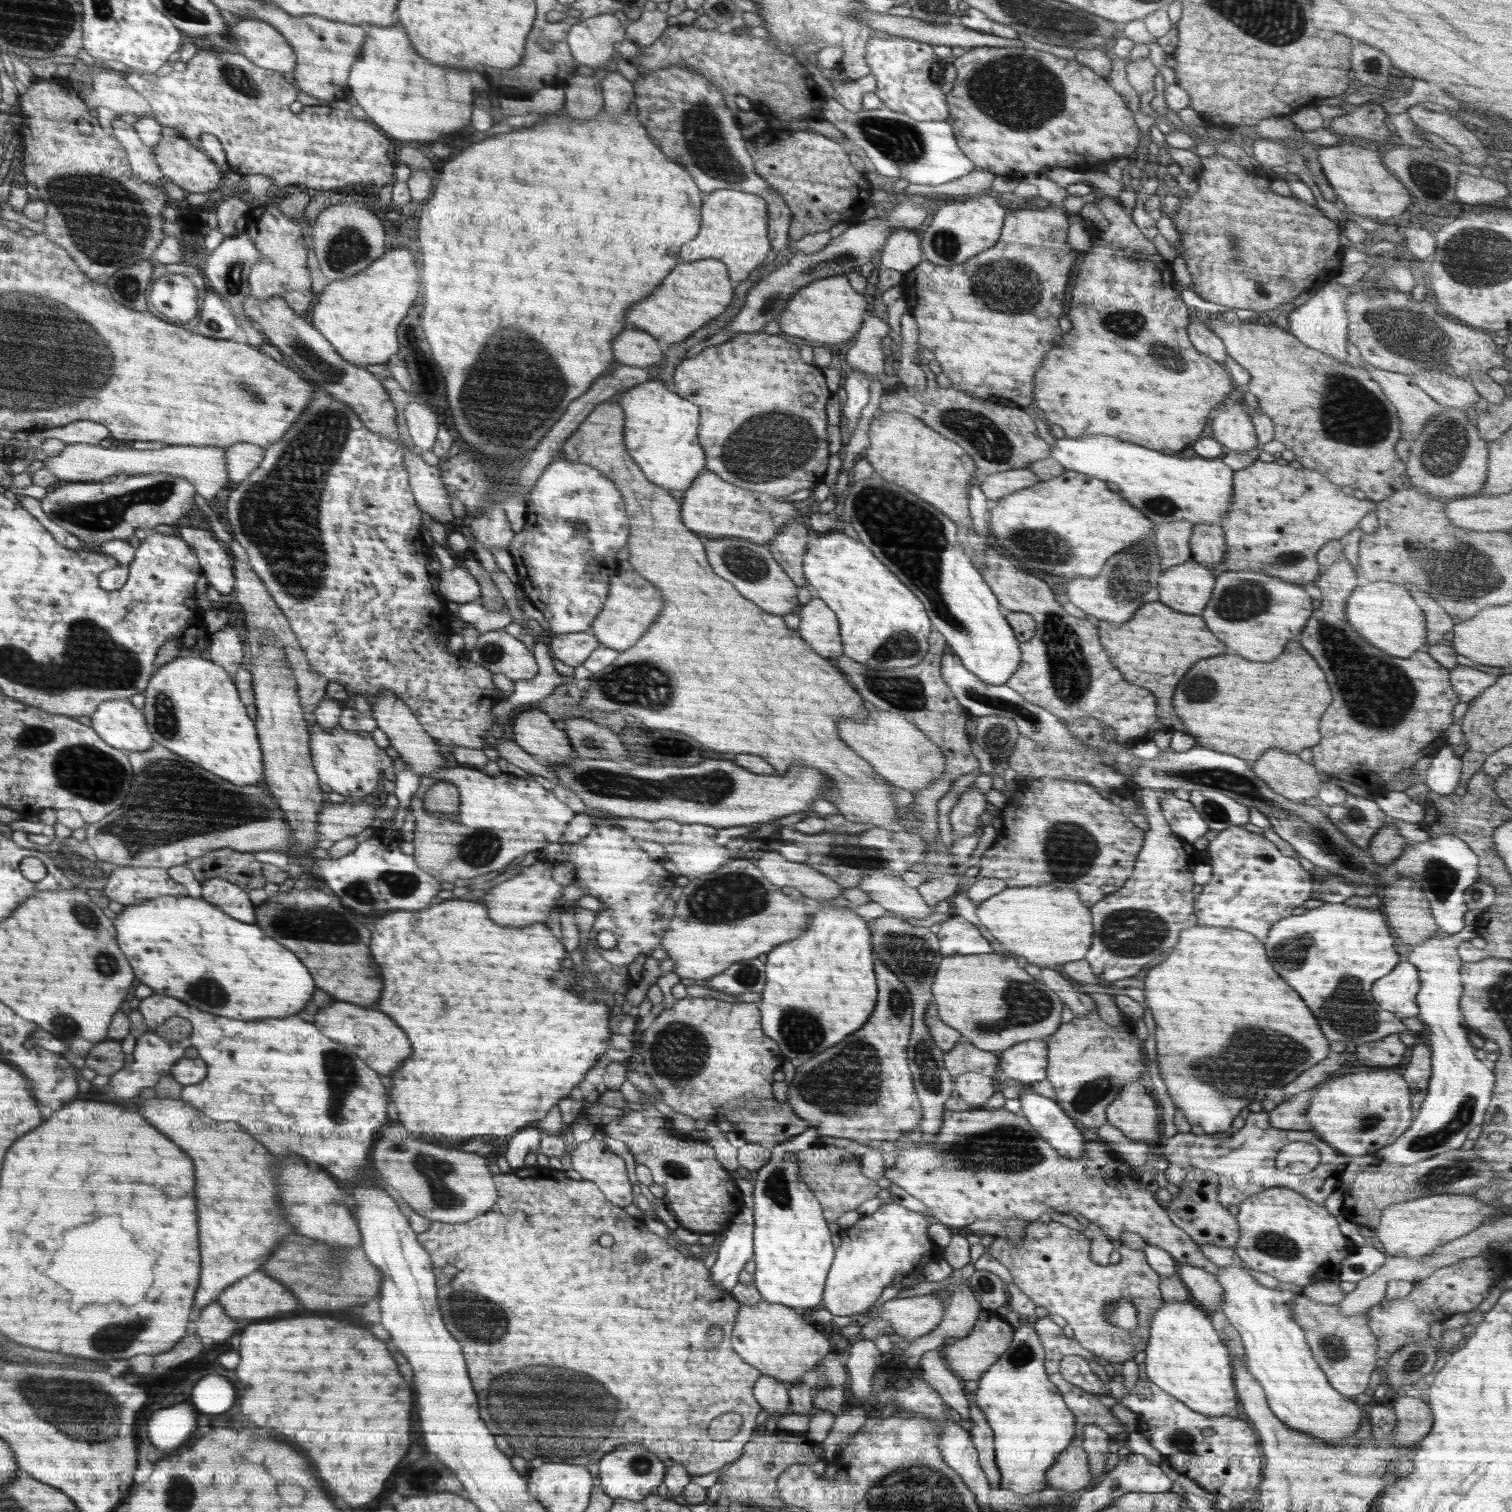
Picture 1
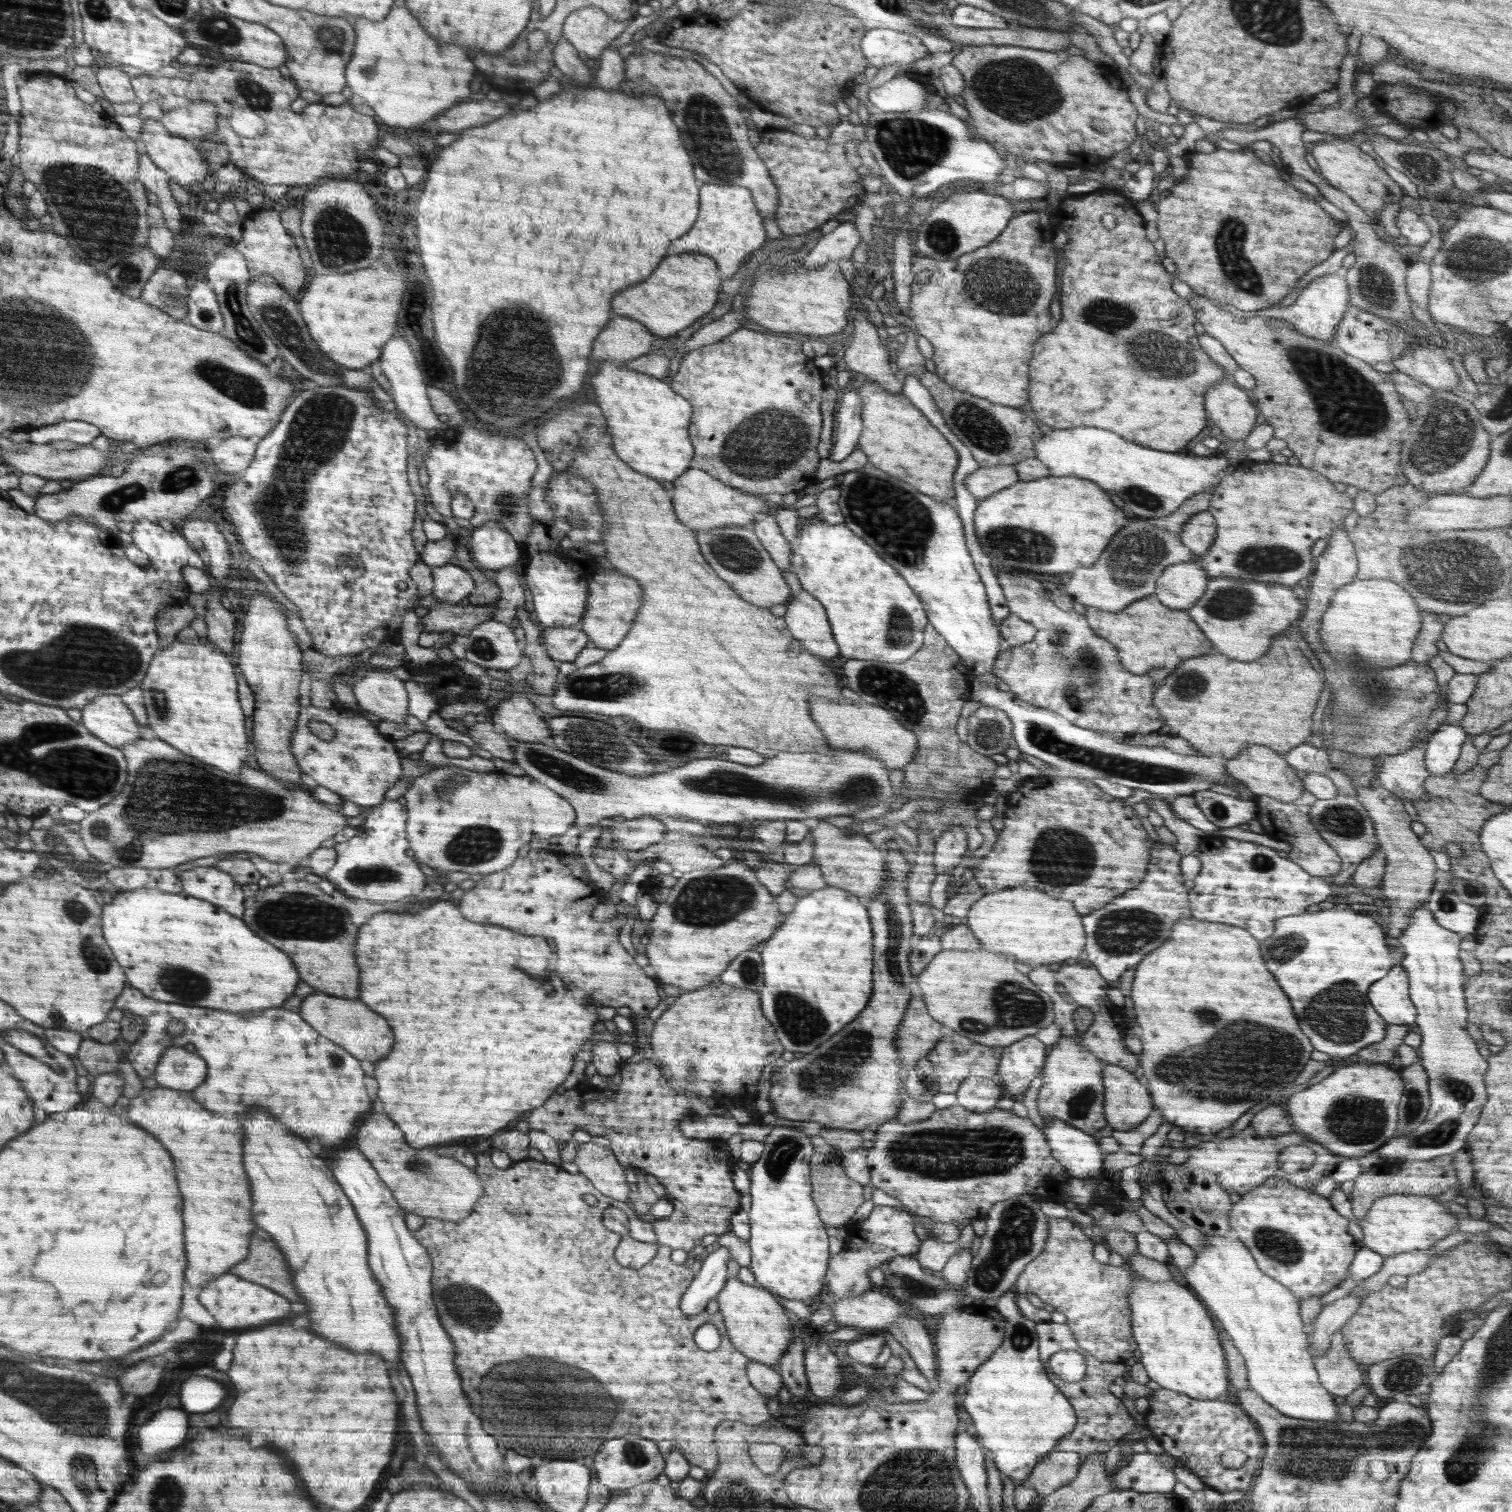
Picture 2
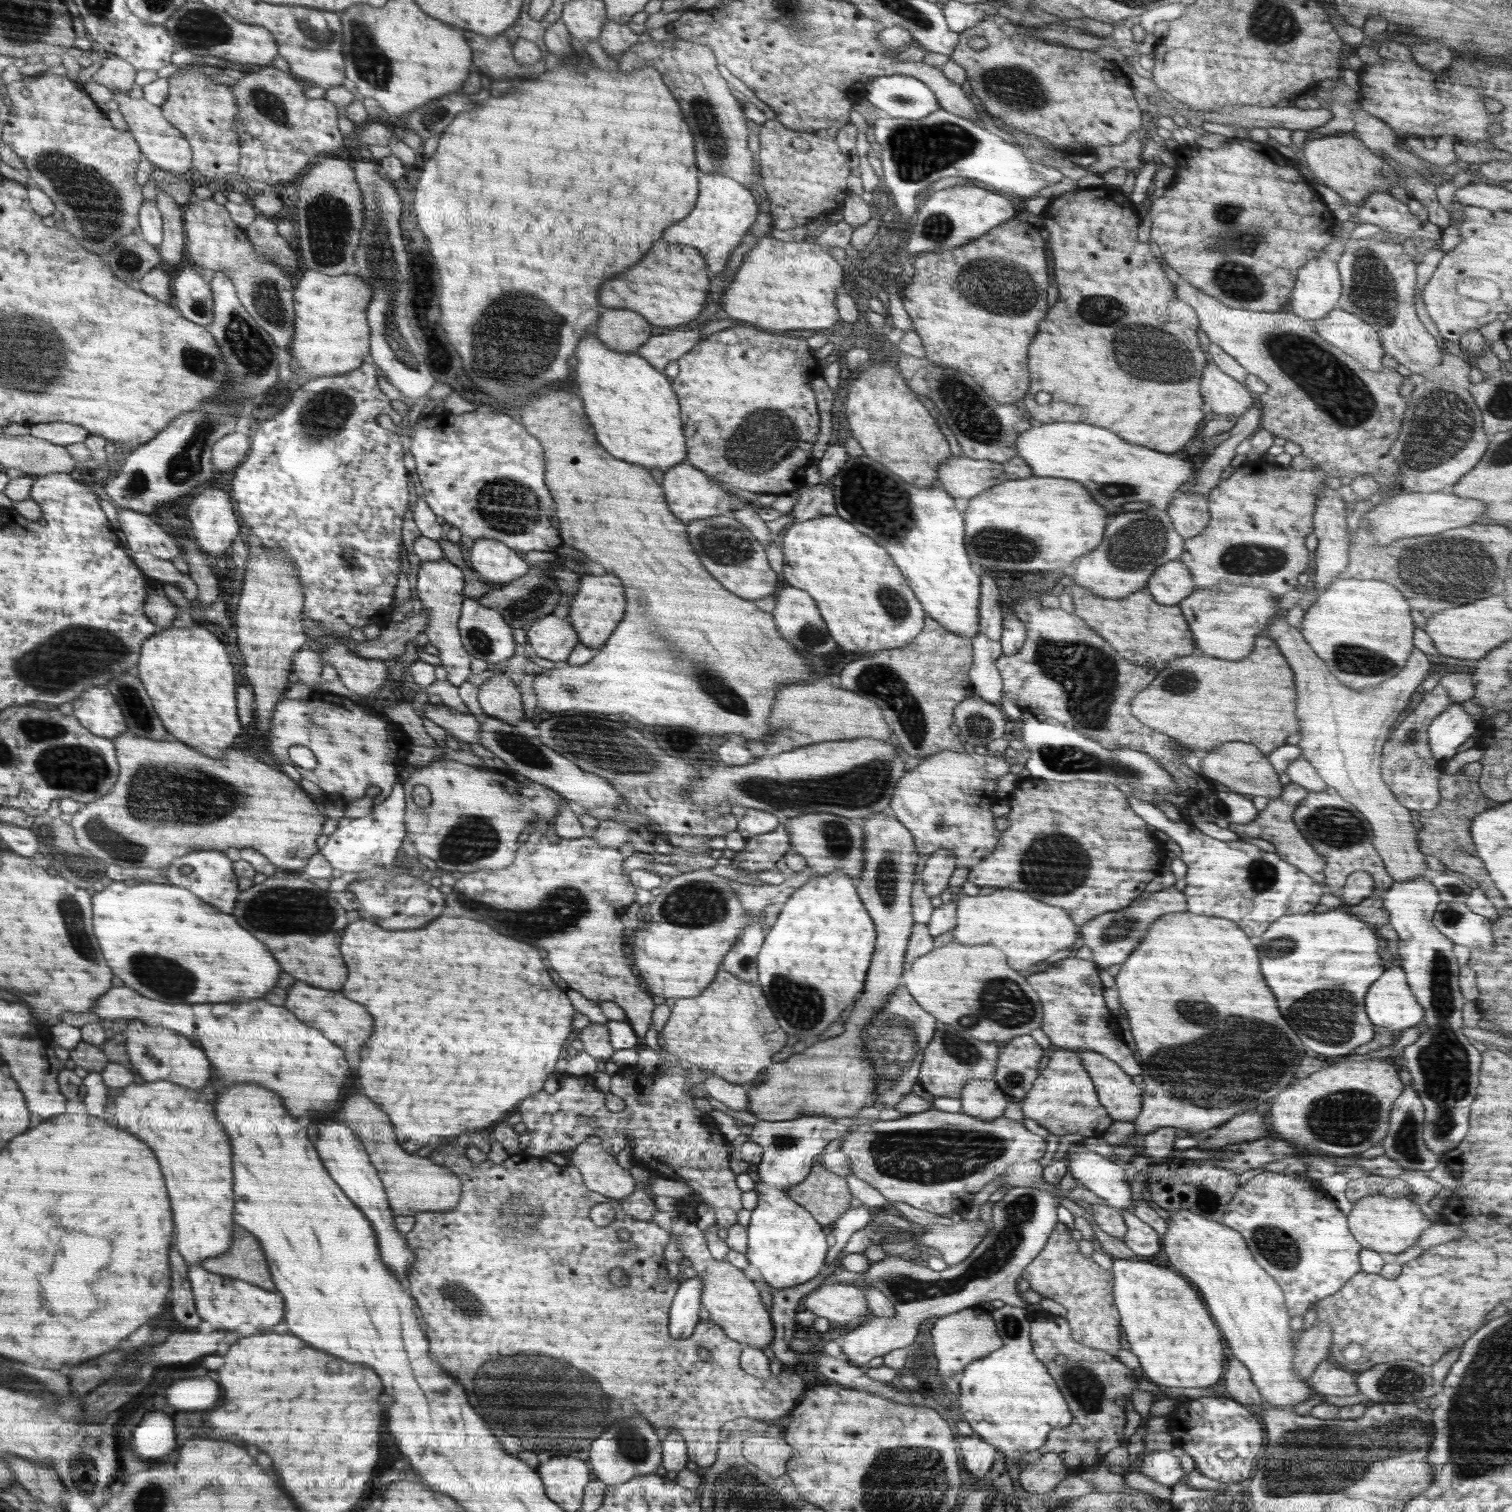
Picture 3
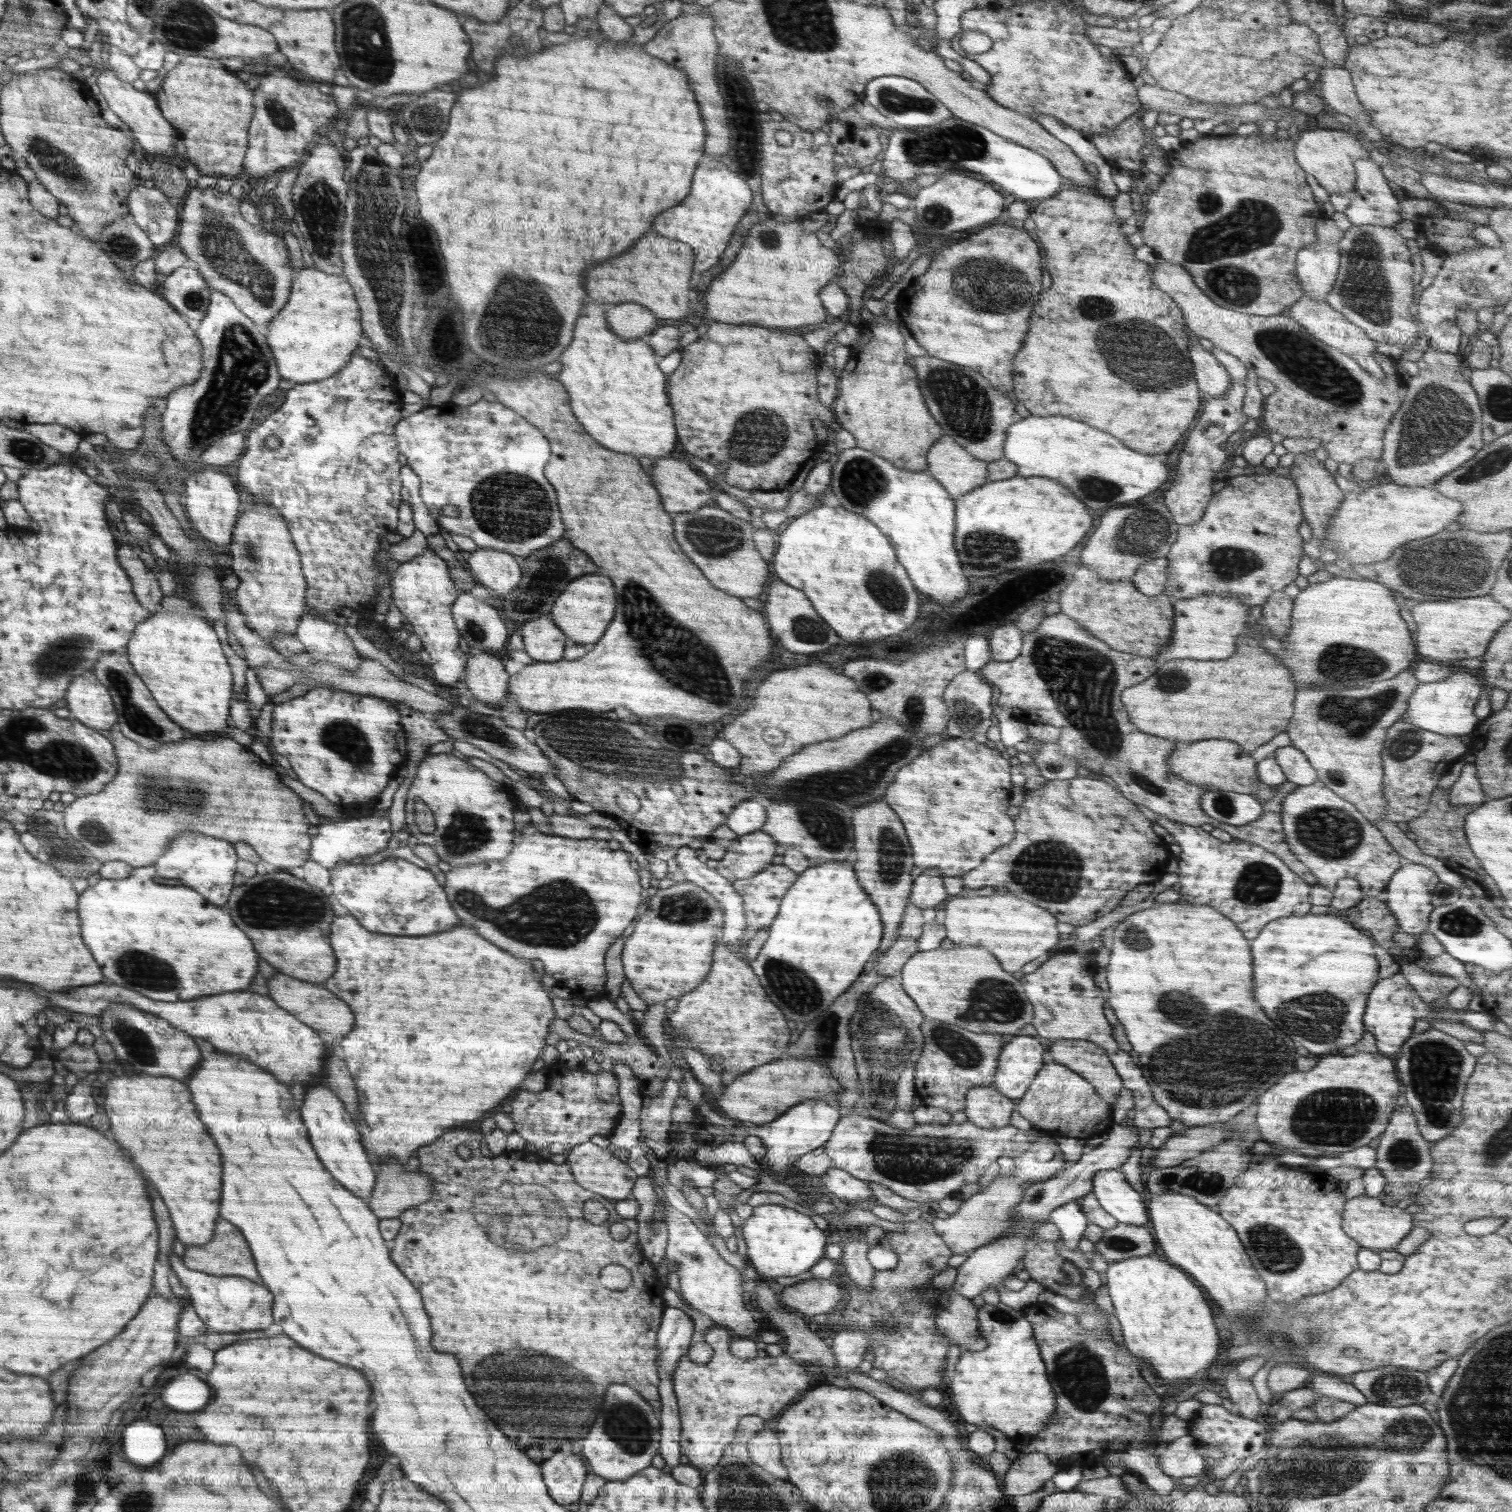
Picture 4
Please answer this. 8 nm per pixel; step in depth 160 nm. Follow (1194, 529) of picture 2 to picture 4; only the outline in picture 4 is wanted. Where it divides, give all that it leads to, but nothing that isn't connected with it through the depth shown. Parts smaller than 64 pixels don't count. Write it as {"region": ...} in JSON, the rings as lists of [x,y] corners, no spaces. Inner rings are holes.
{"region":[[[1218,346],[1213,348],[1212,355],[1228,371],[1231,386],[1224,396],[1218,396],[1214,404],[1202,410],[1202,416],[1196,422],[1192,422],[1192,430],[1188,430],[1188,438],[1184,438],[1184,450],[1180,452],[1176,477],[1170,489],[1162,493],[1161,499],[1178,525],[1191,525],[1202,518],[1214,494],[1211,487],[1215,482],[1214,477],[1227,468],[1233,456],[1235,444],[1241,440],[1236,439],[1236,435],[1249,420],[1243,413],[1248,368],[1244,367],[1239,359],[1224,352]]]}

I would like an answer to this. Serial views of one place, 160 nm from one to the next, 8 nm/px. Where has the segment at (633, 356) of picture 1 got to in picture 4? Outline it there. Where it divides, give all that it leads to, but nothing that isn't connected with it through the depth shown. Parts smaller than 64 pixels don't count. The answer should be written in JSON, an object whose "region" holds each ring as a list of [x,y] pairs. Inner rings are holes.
{"region":[[[634,302],[614,306],[608,318],[612,318],[609,320],[612,322],[611,330],[620,338],[646,337],[658,329],[658,318],[652,310]]]}

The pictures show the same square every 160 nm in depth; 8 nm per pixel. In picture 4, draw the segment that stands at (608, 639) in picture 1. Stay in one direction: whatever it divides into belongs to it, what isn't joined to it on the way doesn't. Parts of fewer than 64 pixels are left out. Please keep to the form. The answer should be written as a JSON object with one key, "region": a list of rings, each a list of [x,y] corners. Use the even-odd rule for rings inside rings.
{"region":[[[590,574],[568,584],[566,592],[562,592],[554,602],[550,616],[560,626],[560,630],[564,630],[563,633],[571,643],[582,645],[592,642],[594,644],[600,640],[604,630],[612,622],[614,610],[616,610],[616,598],[614,598],[612,582],[606,576]]]}

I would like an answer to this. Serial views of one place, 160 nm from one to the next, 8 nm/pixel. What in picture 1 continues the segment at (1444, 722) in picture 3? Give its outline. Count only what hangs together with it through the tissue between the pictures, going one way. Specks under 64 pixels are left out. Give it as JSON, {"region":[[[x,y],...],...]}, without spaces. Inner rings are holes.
{"region":[[[1442,743],[1442,747],[1432,755],[1434,759],[1424,773],[1424,783],[1429,790],[1439,795],[1452,795],[1462,775],[1462,761],[1452,747]]]}

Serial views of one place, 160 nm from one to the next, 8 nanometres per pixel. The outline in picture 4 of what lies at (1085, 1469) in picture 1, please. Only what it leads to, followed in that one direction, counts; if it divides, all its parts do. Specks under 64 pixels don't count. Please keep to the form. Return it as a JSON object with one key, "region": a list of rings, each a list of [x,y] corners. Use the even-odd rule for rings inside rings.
{"region":[[[1037,1452],[1020,1454],[1011,1463],[1001,1482],[1006,1500],[1037,1492],[1047,1480],[1051,1480],[1058,1469],[1058,1465],[1053,1464],[1047,1454]]]}

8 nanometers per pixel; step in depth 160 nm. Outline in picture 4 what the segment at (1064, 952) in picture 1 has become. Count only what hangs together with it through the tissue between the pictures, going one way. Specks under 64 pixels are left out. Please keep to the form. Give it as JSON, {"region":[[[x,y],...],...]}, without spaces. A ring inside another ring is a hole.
{"region":[[[1012,894],[954,898],[946,904],[943,923],[946,924],[948,940],[960,946],[986,946],[1000,960],[1006,972],[1018,972],[1024,964],[1054,948],[1062,938],[1052,914]]]}

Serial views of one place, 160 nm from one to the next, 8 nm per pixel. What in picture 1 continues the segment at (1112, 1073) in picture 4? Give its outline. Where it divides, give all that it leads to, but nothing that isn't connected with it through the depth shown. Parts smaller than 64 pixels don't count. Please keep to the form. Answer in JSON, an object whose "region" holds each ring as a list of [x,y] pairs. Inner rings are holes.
{"region":[[[1129,1082],[1106,1109],[1107,1122],[1132,1140],[1150,1142],[1158,1134],[1158,1106],[1153,1094],[1146,1094],[1142,1082]]]}

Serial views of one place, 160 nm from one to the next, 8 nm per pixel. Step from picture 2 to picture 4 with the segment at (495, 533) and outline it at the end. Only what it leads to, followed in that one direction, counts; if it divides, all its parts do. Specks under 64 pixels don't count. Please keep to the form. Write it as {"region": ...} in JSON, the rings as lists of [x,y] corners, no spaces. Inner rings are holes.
{"region":[[[477,548],[466,564],[474,580],[504,598],[514,592],[523,578],[523,570],[516,564],[516,556],[501,550]]]}

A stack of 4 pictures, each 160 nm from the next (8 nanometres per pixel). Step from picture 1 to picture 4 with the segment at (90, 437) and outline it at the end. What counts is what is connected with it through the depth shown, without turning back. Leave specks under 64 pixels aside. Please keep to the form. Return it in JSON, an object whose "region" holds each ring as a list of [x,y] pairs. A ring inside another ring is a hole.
{"region":[[[56,423],[46,425],[28,424],[24,426],[24,430],[61,453],[70,453],[74,456],[75,450],[82,439],[76,432]]]}

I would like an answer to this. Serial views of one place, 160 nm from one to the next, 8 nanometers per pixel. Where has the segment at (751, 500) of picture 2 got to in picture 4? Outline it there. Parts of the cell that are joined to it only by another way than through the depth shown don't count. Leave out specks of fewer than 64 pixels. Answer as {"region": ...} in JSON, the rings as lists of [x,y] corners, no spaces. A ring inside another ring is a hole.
{"region":[[[674,456],[656,459],[652,482],[668,512],[692,512],[714,500],[710,484],[686,460],[674,460]]]}

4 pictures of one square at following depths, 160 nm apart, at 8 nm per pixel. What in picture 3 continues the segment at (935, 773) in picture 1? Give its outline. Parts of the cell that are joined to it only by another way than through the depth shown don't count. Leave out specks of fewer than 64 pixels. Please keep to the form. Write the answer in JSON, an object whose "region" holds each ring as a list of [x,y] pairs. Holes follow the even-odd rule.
{"region":[[[818,678],[812,684],[794,684],[794,686],[782,688],[776,694],[776,702],[768,722],[778,726],[788,724],[790,730],[782,730],[774,738],[768,738],[766,742],[746,742],[746,747],[756,759],[818,744],[822,740],[850,741],[854,738],[889,740],[890,734],[893,733],[883,719],[882,709],[875,702],[864,700],[862,696],[850,690],[834,688],[828,684],[826,678]]]}

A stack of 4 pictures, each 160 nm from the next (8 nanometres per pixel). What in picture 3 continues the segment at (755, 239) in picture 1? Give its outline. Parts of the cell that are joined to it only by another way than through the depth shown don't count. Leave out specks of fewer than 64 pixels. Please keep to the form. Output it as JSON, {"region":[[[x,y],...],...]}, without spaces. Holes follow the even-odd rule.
{"region":[[[710,174],[700,178],[700,202],[696,202],[696,210],[676,226],[668,228],[664,240],[680,242],[688,246],[696,246],[699,253],[708,258],[708,270],[712,276],[724,270],[732,250],[742,242],[744,235],[756,220],[759,206],[757,194],[747,187],[722,174]]]}

